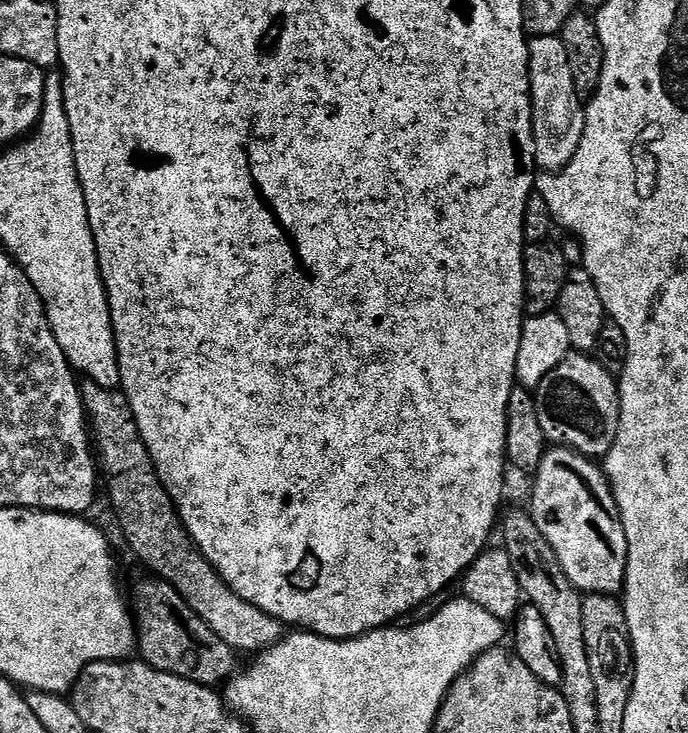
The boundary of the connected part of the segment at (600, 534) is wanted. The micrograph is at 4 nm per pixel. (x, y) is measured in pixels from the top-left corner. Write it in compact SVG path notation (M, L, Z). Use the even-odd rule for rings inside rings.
M552 446L545 451L534 480L532 521L555 550L572 587L584 594L619 593L628 569L628 543L607 472L593 457L575 448Z

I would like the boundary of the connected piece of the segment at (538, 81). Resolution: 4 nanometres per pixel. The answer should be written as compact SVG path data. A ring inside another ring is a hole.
M559 35L533 36L528 40L528 77L532 91L532 137L536 147L537 169L545 172L559 172L574 158L578 142L582 142L584 110L582 97L576 93L574 77L570 75L570 62L566 58L566 46L562 46Z

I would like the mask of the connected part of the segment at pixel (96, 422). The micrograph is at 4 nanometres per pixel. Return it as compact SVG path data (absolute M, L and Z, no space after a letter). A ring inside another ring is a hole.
M84 380L80 384L80 397L84 399L84 410L88 417L91 435L94 437L95 447L98 449L99 459L102 461L102 480L108 483L108 496L112 499L112 508L116 511L116 516L120 519L120 528L124 531L124 540L132 547L132 552L148 568L153 568L155 575L161 580L174 586L182 598L193 610L199 614L230 646L233 652L243 654L243 652L252 652L259 654L265 652L267 648L272 648L279 640L284 639L286 635L285 625L280 623L278 618L266 614L258 606L246 602L232 589L225 580L217 574L216 568L200 552L200 547L194 543L192 536L188 533L188 527L180 519L180 514L176 503L170 498L170 494L164 488L163 482L158 478L154 462L146 450L144 440L140 436L140 431L134 418L134 410L130 402L124 396L123 391L115 388L103 388L98 386L92 380Z

